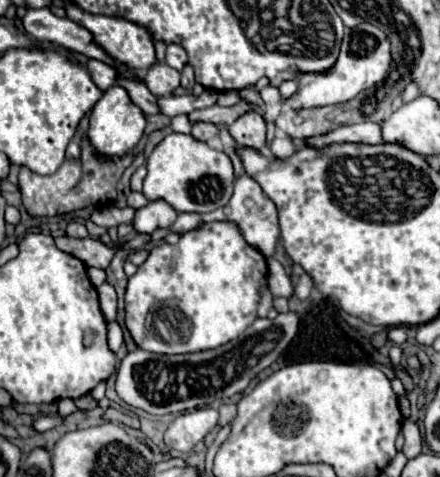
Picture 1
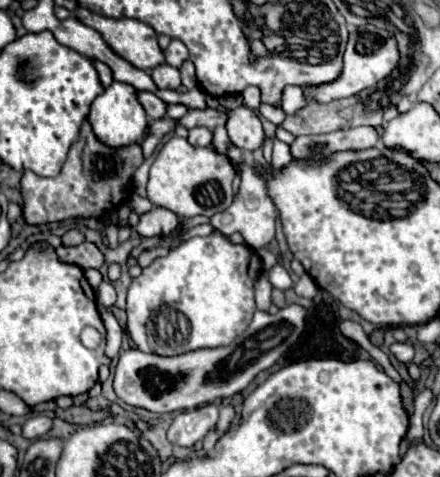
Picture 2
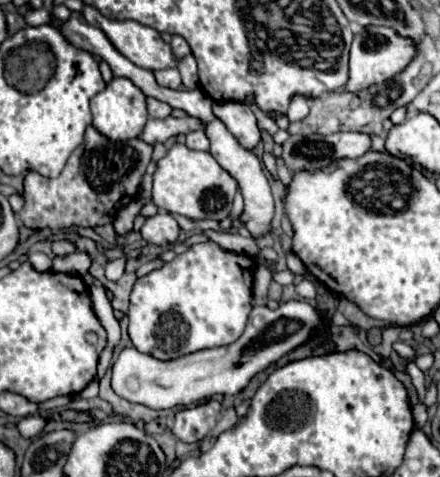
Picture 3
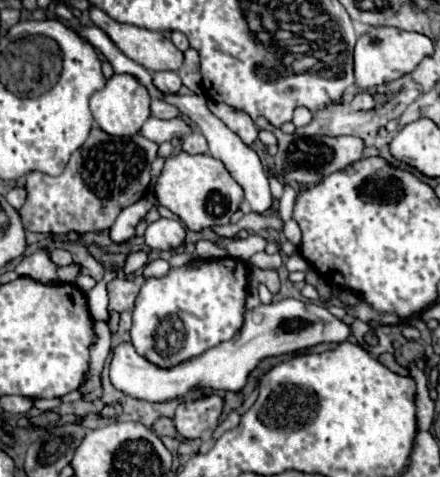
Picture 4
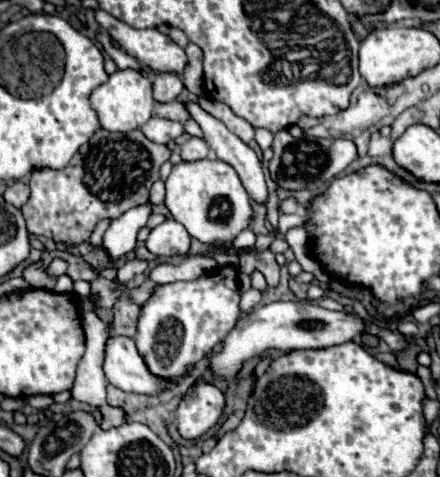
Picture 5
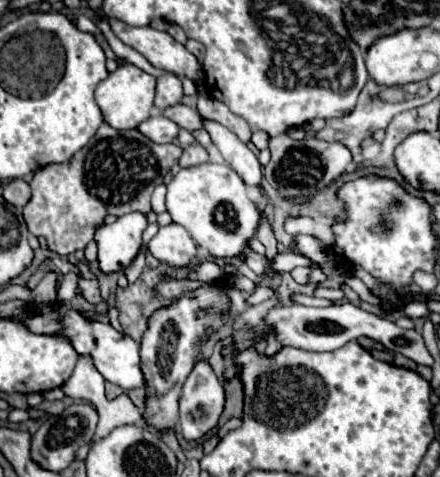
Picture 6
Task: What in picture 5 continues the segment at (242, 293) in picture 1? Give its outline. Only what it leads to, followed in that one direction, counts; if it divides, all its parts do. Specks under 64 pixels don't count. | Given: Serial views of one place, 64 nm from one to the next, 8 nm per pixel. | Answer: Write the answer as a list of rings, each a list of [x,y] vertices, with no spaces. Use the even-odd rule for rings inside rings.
[[[232,266],[220,268],[194,282],[174,282],[160,286],[142,306],[138,318],[136,346],[148,370],[162,380],[180,380],[190,368],[228,336],[240,316],[238,276]]]

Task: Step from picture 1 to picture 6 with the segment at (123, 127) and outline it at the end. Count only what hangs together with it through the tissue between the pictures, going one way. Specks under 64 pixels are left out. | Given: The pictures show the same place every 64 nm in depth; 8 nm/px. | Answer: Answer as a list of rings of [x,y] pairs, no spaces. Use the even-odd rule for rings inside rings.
[[[120,64],[116,72],[112,72],[106,80],[102,80],[96,88],[96,102],[104,114],[104,120],[116,128],[136,128],[140,122],[144,122],[152,114],[154,106],[154,92],[156,92],[156,78],[146,74],[144,70],[136,68],[134,64]]]

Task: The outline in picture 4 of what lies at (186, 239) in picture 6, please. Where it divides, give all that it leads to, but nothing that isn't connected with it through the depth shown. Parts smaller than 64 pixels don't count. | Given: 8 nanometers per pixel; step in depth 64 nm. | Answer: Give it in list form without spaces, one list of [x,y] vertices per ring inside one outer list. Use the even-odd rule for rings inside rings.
[[[160,218],[158,222],[146,228],[144,240],[150,250],[158,250],[158,252],[168,252],[170,248],[176,250],[182,248],[186,242],[186,228],[180,220]]]

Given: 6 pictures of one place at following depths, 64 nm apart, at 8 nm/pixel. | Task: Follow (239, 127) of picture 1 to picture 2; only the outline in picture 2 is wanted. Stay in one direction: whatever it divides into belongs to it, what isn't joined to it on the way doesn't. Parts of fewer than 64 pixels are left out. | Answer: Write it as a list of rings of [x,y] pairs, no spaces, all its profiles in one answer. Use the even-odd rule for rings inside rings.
[[[238,106],[234,110],[224,110],[224,112],[228,112],[226,130],[234,146],[238,146],[240,150],[248,150],[248,152],[262,146],[264,132],[262,132],[260,118],[254,110],[246,106]]]

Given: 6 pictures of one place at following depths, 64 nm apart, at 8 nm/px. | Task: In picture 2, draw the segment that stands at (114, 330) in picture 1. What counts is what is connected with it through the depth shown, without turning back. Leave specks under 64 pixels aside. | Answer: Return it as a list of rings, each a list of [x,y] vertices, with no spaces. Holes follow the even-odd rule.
[[[96,298],[96,306],[98,306],[98,312],[100,312],[102,320],[104,320],[104,327],[106,329],[105,354],[108,358],[113,359],[115,355],[119,355],[123,339],[123,329],[113,313],[106,312],[106,310],[102,308],[102,304],[98,302],[98,298]]]

